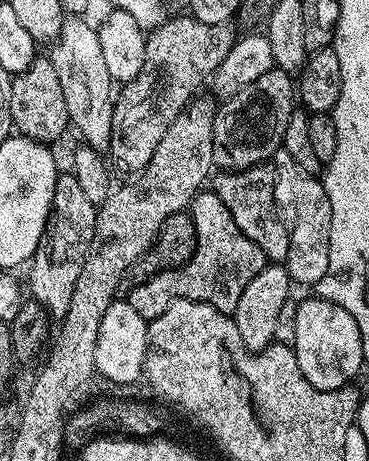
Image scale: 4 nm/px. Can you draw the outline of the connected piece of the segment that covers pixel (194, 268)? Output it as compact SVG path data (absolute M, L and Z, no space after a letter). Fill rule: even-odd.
M200 190L199 194L191 200L189 214L195 226L195 251L191 254L191 260L180 267L157 273L149 277L149 281L134 284L130 288L132 291L125 295L125 302L133 305L133 310L141 313L143 319L150 321L161 317L161 313L165 313L165 309L169 309L169 305L173 305L173 301L178 299L192 299L198 303L213 305L213 309L218 311L234 313L237 309L237 301L241 301L241 293L245 293L245 285L249 285L249 281L253 281L253 277L257 277L257 273L261 273L261 269L268 266L269 261L265 253L261 253L261 249L257 249L257 245L253 245L253 241L249 241L249 237L241 233L241 229L237 229L237 221L233 221L233 213L225 209L221 197L217 197L215 191Z

